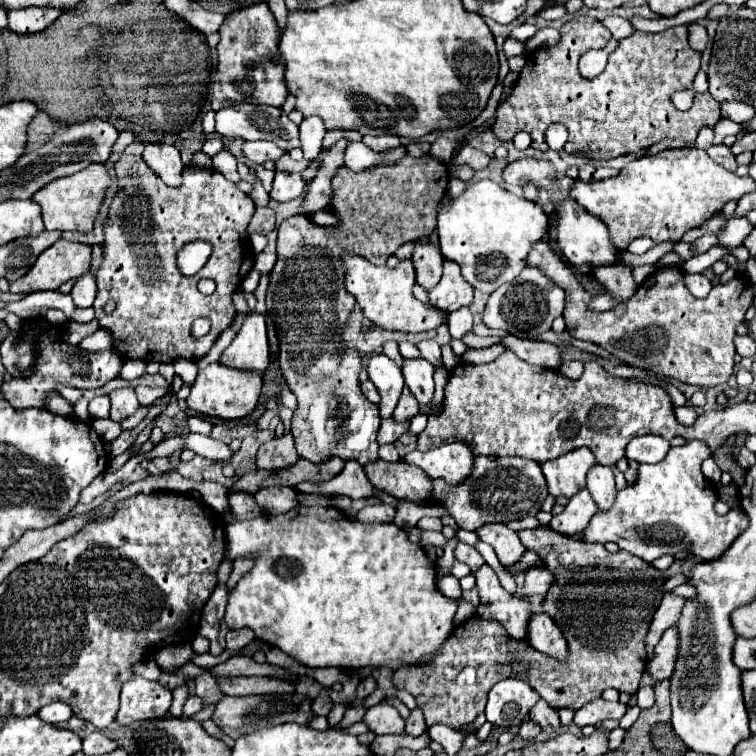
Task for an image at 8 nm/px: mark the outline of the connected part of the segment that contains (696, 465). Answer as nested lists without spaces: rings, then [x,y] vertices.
[[[688,442],[684,446],[670,448],[660,464],[640,464],[638,480],[618,492],[614,506],[608,512],[592,516],[584,530],[584,542],[616,542],[620,550],[626,550],[644,562],[652,562],[664,554],[692,552],[692,556],[714,560],[722,556],[730,544],[748,528],[748,516],[744,510],[730,510],[726,516],[718,516],[714,504],[718,492],[700,470],[702,460],[712,452],[704,442]]]

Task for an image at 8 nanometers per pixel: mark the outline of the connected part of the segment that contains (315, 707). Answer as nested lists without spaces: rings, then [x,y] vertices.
[[[322,688],[320,698],[316,698],[316,700],[312,702],[312,712],[314,712],[314,714],[320,714],[320,716],[328,716],[330,708],[332,708],[332,702],[330,702],[330,698],[328,698],[328,694],[326,694],[326,688]]]

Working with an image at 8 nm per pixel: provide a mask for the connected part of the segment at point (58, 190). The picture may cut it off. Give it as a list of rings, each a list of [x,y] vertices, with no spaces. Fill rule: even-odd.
[[[90,164],[88,168],[50,182],[42,190],[38,190],[32,200],[42,206],[42,218],[46,224],[46,230],[60,230],[60,232],[90,232],[94,228],[94,220],[98,216],[98,210],[102,206],[102,200],[106,196],[106,190],[110,188],[110,176],[106,172],[104,164]]]

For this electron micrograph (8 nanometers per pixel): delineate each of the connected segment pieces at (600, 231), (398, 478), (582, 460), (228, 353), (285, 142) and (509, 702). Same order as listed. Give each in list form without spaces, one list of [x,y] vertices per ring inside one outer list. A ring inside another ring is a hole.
[[[566,198],[556,204],[558,214],[558,246],[562,248],[566,260],[582,274],[592,274],[596,268],[614,264],[618,260],[618,250],[614,248],[608,228],[604,222],[592,214],[588,214],[578,202],[572,198]]]
[[[372,462],[364,468],[368,480],[374,488],[398,498],[408,500],[414,504],[428,504],[428,494],[432,494],[432,480],[426,476],[424,470],[400,462]]]
[[[588,448],[572,450],[560,458],[542,464],[542,472],[548,482],[548,492],[552,496],[574,496],[586,486],[586,474],[596,464],[594,454]]]
[[[248,314],[232,344],[222,352],[220,362],[236,370],[260,372],[264,376],[270,364],[266,318],[260,314]]]
[[[234,104],[228,108],[222,108],[216,112],[216,132],[222,136],[242,138],[242,140],[268,140],[276,142],[284,152],[290,152],[292,148],[300,148],[298,138],[298,126],[282,112],[282,108],[274,106],[254,106],[254,104]]]
[[[518,678],[500,680],[488,694],[486,720],[502,728],[520,726],[538,700],[540,696],[528,682],[520,682]]]

